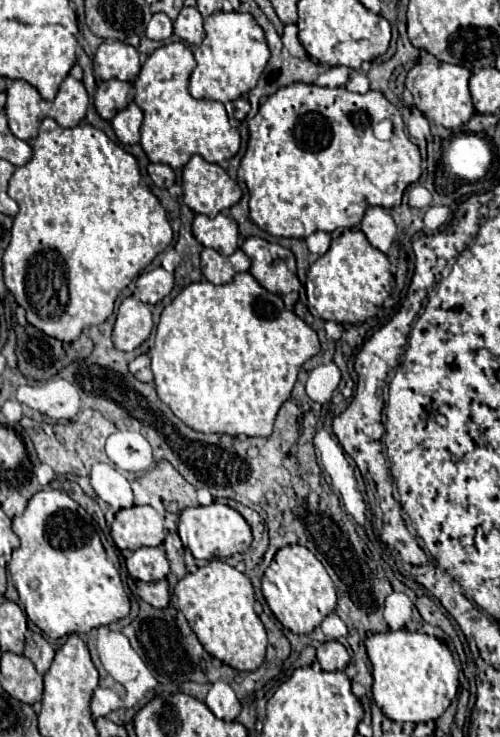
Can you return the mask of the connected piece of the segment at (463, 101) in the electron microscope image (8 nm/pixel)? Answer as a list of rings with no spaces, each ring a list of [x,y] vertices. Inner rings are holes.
[[[422,54],[420,60],[406,76],[406,88],[412,92],[414,106],[434,124],[442,124],[444,128],[458,128],[470,120],[474,114],[474,104],[468,92],[470,72],[464,66],[454,66],[436,60],[432,54]]]

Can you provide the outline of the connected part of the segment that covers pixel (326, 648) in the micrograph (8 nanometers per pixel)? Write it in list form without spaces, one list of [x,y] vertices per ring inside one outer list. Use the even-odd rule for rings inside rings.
[[[328,640],[328,642],[322,642],[318,646],[318,654],[316,654],[322,670],[328,670],[328,672],[334,672],[334,670],[342,670],[348,662],[350,662],[350,656],[348,656],[348,650],[336,642],[336,640]]]

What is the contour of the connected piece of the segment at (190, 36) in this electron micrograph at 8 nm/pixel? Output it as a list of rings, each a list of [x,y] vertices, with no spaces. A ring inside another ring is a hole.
[[[182,8],[182,12],[174,20],[174,34],[188,44],[200,44],[204,40],[200,12],[196,8]]]

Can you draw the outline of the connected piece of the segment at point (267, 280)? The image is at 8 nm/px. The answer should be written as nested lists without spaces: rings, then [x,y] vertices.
[[[246,238],[242,250],[250,256],[252,268],[250,274],[272,294],[280,294],[284,304],[292,310],[298,300],[302,283],[296,276],[294,254],[280,244],[272,244],[262,238]]]

